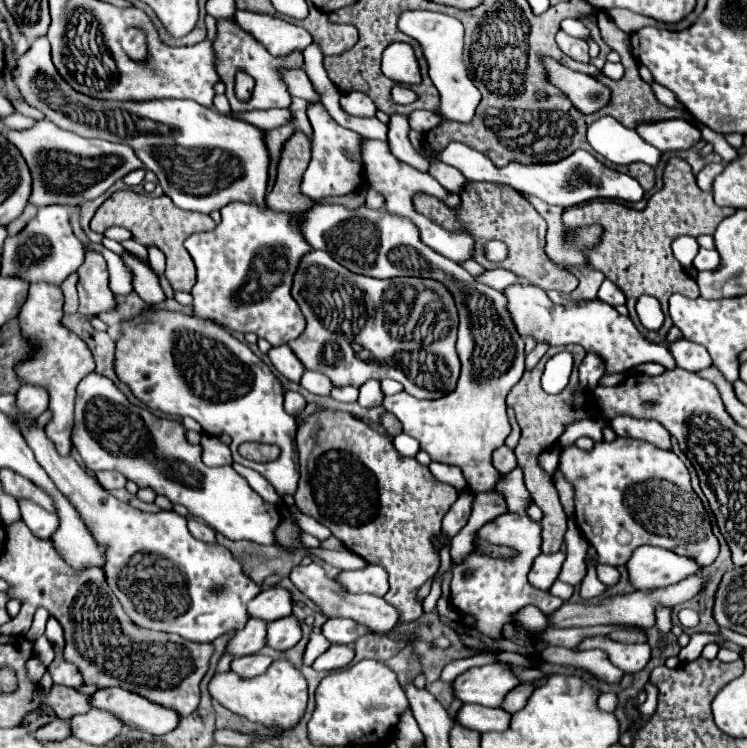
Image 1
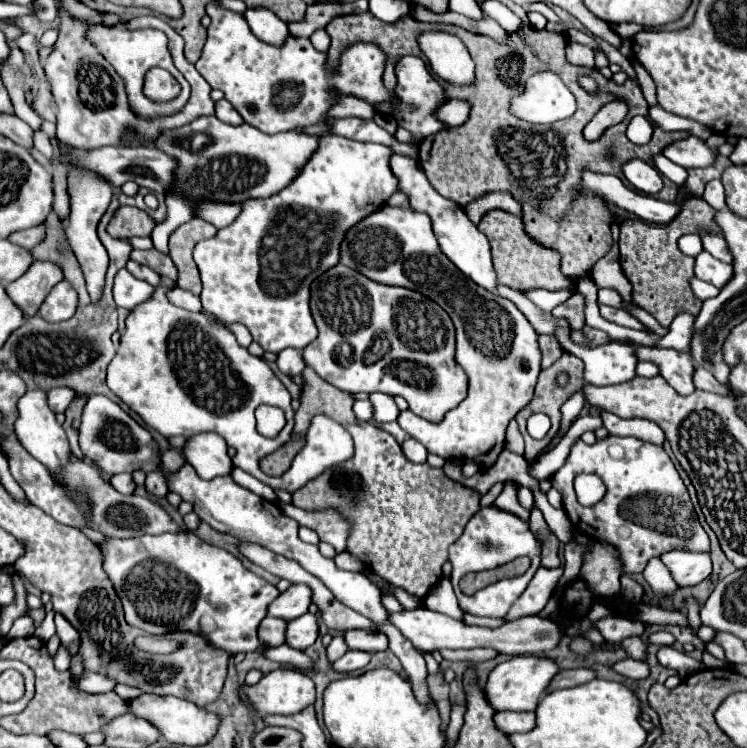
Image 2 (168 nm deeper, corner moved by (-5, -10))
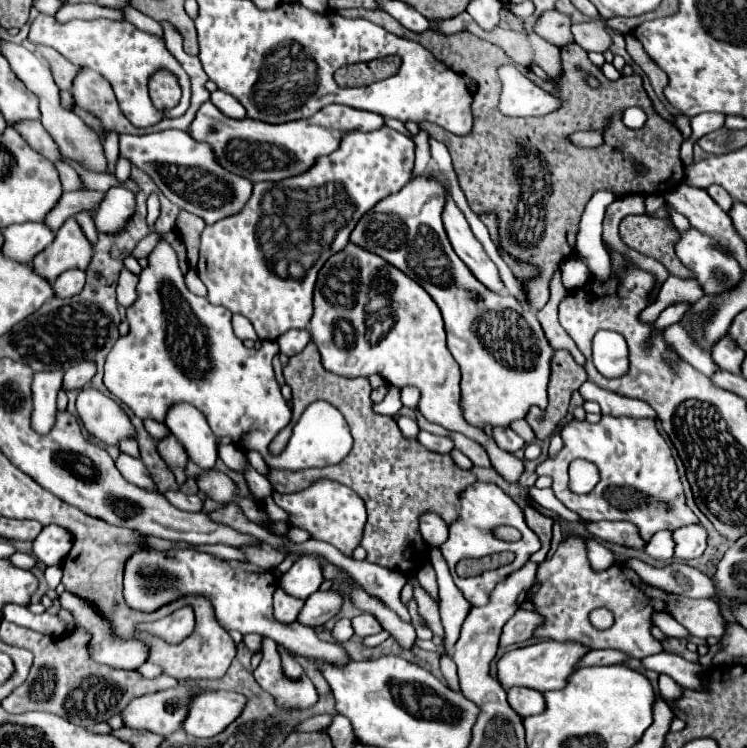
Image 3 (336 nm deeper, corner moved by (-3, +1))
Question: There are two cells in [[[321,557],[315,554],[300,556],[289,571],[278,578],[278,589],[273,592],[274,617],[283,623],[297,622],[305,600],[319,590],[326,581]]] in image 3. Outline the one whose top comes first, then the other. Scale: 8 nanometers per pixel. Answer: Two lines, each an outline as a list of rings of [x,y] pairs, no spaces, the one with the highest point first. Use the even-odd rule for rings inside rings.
[[[315,554],[300,556],[294,560],[291,569],[277,579],[278,586],[288,595],[308,599],[326,581],[320,560],[321,557]]]
[[[283,588],[273,592],[273,607],[274,617],[277,621],[283,623],[294,623],[297,622],[297,618],[303,606],[305,606],[305,600],[295,598],[288,593],[284,592]]]

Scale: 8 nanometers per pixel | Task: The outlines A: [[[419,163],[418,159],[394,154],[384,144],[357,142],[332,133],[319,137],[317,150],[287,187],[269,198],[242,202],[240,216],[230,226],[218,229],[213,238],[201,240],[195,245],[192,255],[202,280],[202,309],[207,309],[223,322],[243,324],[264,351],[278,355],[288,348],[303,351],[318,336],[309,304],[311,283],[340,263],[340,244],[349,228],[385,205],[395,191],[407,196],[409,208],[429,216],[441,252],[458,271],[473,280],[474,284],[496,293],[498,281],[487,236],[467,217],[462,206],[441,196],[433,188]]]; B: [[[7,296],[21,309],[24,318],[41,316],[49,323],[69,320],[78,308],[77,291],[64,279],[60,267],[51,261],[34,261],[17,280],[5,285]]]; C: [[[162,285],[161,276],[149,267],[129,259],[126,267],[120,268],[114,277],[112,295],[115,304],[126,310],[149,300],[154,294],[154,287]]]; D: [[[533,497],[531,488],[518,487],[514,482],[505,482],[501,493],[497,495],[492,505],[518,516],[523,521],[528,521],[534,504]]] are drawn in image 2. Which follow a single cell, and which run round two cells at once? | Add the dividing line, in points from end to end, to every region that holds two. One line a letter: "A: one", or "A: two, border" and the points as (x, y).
A: two, border (393, 153), (388, 159), (388, 166), (397, 180), (398, 190)
B: two, border (63, 279), (44, 297), (38, 307), (38, 314)
C: two, border (126, 266), (133, 275), (154, 286)
D: two, border (518, 487), (518, 502), (529, 511)

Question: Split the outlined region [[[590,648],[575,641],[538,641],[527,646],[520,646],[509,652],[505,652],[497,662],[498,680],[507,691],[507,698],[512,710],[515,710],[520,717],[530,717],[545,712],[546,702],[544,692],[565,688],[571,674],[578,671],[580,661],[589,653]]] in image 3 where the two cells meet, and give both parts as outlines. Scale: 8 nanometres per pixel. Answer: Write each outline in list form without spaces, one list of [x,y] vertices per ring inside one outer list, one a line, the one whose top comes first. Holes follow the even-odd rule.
[[[544,640],[531,645],[520,646],[514,650],[505,652],[498,660],[498,680],[505,690],[514,688],[514,686],[520,686],[520,688],[531,688],[539,692],[563,689],[567,685],[571,674],[578,671],[580,661],[582,661],[583,657],[585,657],[589,651],[590,648],[583,644],[578,644],[578,642],[575,641]]]
[[[514,686],[506,691],[509,704],[518,716],[524,718],[545,712],[544,692],[531,688],[520,688],[520,686]]]

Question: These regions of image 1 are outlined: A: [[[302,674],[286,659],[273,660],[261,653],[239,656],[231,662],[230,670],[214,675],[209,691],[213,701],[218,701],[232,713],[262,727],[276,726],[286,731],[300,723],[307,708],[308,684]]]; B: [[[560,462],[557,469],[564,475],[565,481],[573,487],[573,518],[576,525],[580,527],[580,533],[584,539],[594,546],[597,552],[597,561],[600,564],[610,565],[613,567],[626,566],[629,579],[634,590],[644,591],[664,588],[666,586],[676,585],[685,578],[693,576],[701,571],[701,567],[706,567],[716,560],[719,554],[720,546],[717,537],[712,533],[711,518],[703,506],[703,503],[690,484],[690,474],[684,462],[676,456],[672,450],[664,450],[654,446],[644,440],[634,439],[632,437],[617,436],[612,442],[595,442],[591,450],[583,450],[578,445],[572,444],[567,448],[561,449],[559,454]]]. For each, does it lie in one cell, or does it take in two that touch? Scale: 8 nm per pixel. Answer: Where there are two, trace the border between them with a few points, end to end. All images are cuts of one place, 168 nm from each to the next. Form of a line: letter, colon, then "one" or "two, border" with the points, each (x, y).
A: two, border (273, 660), (261, 673), (252, 677), (243, 677), (234, 670), (231, 670)
B: two, border (625, 565), (640, 545), (649, 544), (660, 545), (692, 557), (700, 567)

